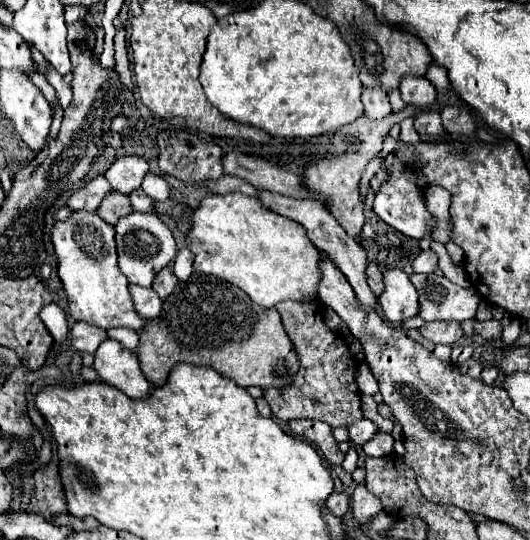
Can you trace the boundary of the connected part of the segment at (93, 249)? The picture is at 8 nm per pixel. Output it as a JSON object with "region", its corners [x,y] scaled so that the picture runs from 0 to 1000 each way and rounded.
{"region":[[[138,393],[130,407],[104,415],[100,456],[111,478],[111,515],[130,552],[130,578],[142,593],[183,600],[194,611],[236,604],[266,615],[277,604],[281,593],[258,585],[243,522],[221,493],[217,422],[209,415],[198,415],[179,393]]]}

